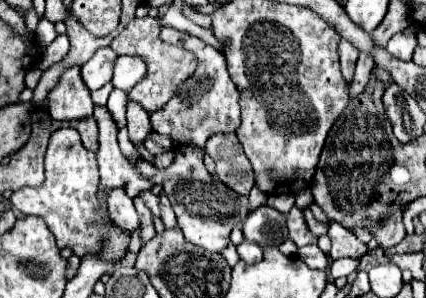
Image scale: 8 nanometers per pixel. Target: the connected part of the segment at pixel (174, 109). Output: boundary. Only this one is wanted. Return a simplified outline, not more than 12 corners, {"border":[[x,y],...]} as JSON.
{"border":[[191,34],[161,40],[191,50],[191,82],[151,114],[173,148],[203,148],[241,122],[225,56]]}

